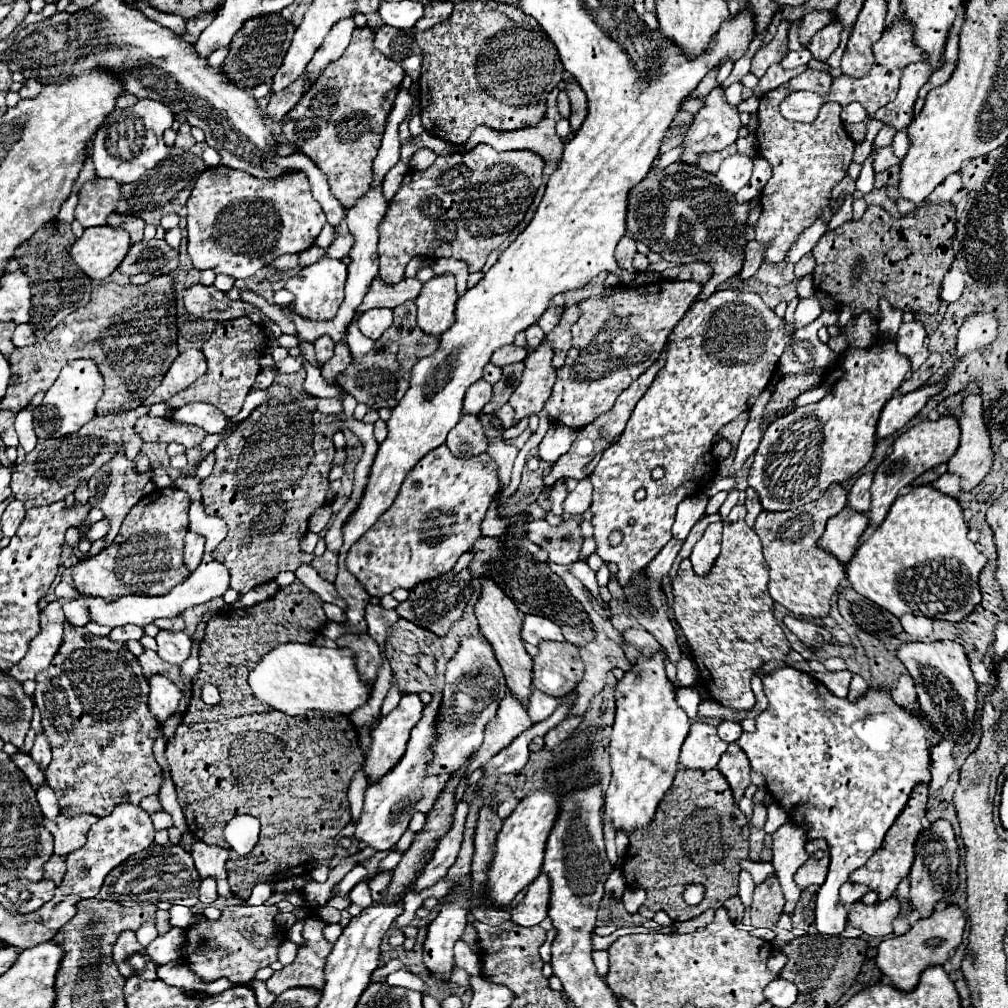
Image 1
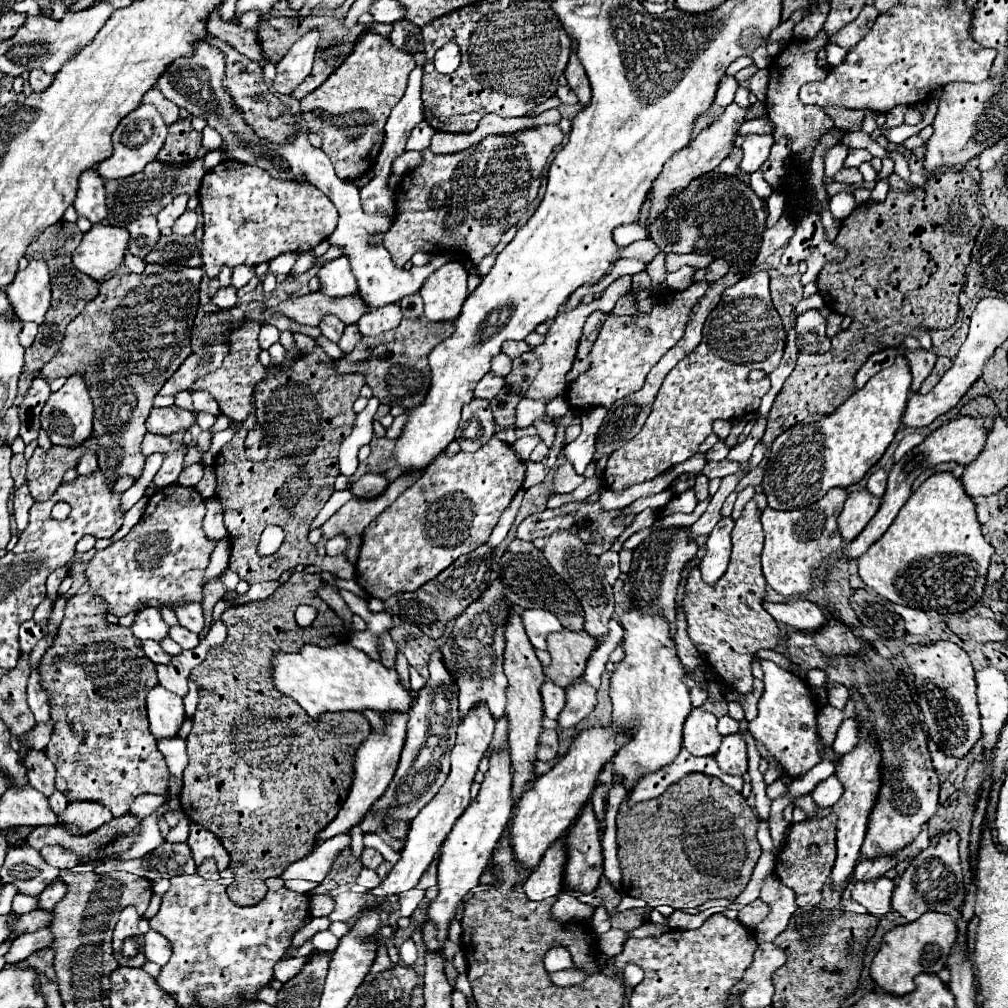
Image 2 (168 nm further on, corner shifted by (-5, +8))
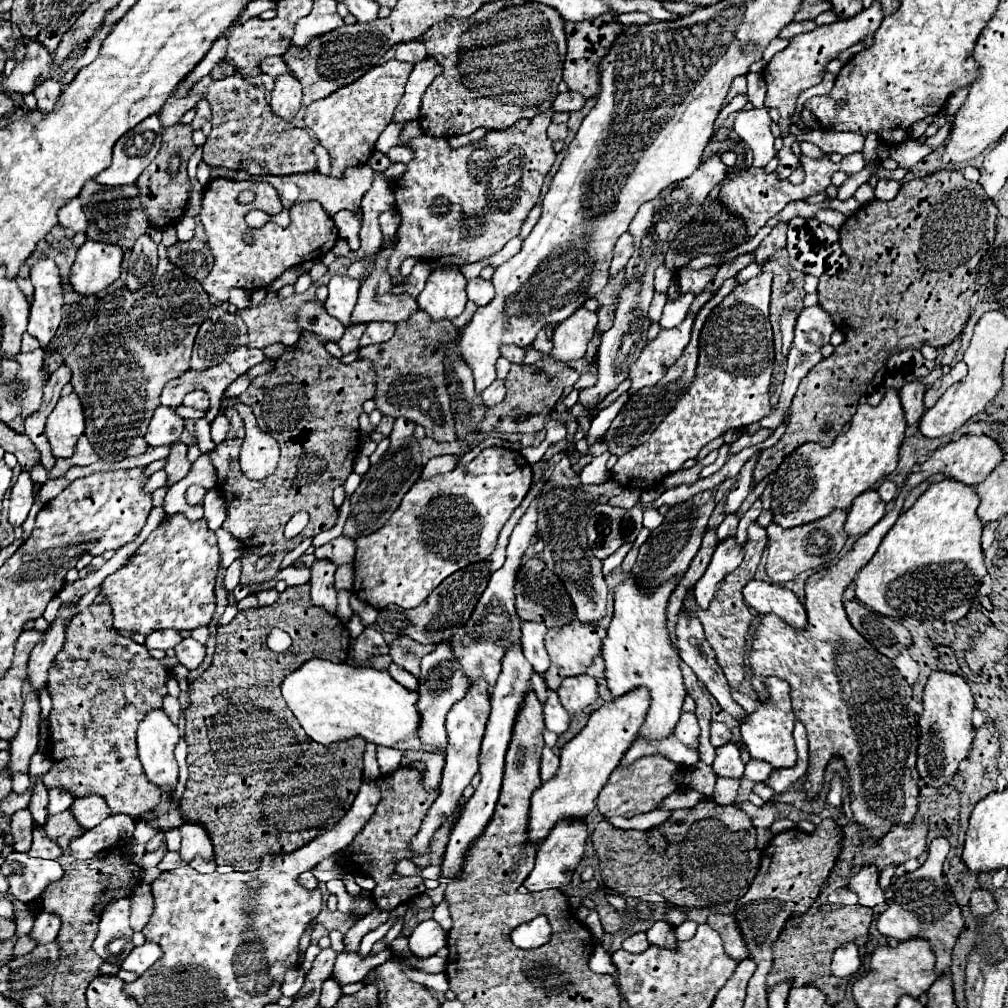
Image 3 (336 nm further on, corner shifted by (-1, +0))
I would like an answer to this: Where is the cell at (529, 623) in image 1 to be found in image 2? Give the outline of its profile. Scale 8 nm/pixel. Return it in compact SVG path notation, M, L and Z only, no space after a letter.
M540 608L522 610L522 620L524 620L526 634L528 634L534 648L546 650L546 636L550 632L560 632L562 630L560 620L548 610L540 610Z

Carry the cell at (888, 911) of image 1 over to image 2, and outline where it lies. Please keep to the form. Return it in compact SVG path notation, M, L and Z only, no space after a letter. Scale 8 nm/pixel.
M878 878L874 882L856 882L852 888L852 898L860 902L868 914L884 918L888 912L892 912L892 892L894 880Z

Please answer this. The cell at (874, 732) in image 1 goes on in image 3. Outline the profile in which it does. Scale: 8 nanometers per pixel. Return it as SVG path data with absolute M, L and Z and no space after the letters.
M766 678L766 686L768 686L770 700L766 704L760 702L756 712L748 714L748 720L742 724L740 734L754 760L764 760L772 768L790 768L796 764L796 746L792 738L796 716L790 704L790 686L780 678Z

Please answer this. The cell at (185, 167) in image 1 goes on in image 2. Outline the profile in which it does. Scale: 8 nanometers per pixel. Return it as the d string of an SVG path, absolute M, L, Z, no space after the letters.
M194 158L184 164L176 162L160 162L152 160L140 176L128 176L124 180L106 180L106 206L108 206L108 224L112 226L126 226L132 220L138 220L142 216L156 216L166 204L170 204L176 196L196 196L200 188L200 180L206 174L204 158Z

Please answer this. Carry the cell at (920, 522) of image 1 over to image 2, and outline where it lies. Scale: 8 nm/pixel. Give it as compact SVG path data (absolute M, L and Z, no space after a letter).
M940 472L926 478L920 488L912 492L890 528L858 558L858 570L866 586L894 604L912 606L918 610L936 610L940 614L954 614L972 608L982 598L984 578L992 554L994 548L980 532L974 502L964 492L962 482L956 480L950 472Z

